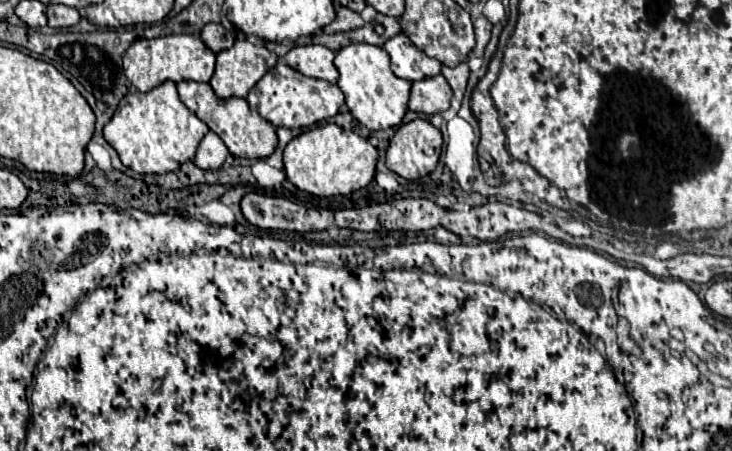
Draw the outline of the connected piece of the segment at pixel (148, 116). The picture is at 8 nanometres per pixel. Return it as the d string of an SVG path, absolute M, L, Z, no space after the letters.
M165 81L147 93L141 93L141 91L127 93L123 97L123 101L119 103L111 121L105 125L103 137L117 151L117 155L125 167L129 167L137 173L169 173L169 171L179 169L185 161L195 157L195 149L207 131L209 131L209 127L183 105L183 101L177 95L175 83Z

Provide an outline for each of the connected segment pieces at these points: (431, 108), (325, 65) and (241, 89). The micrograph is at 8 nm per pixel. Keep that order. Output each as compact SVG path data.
M443 75L427 77L427 79L413 83L409 109L417 111L417 113L435 115L435 113L449 109L451 95L453 95L451 87L449 87L449 83L445 81Z
M303 45L303 47L293 47L285 55L285 61L289 67L307 77L335 83L339 73L333 65L333 57L335 53L323 45Z
M237 39L231 49L217 53L211 87L221 99L247 97L247 91L277 63L277 55L263 45Z

